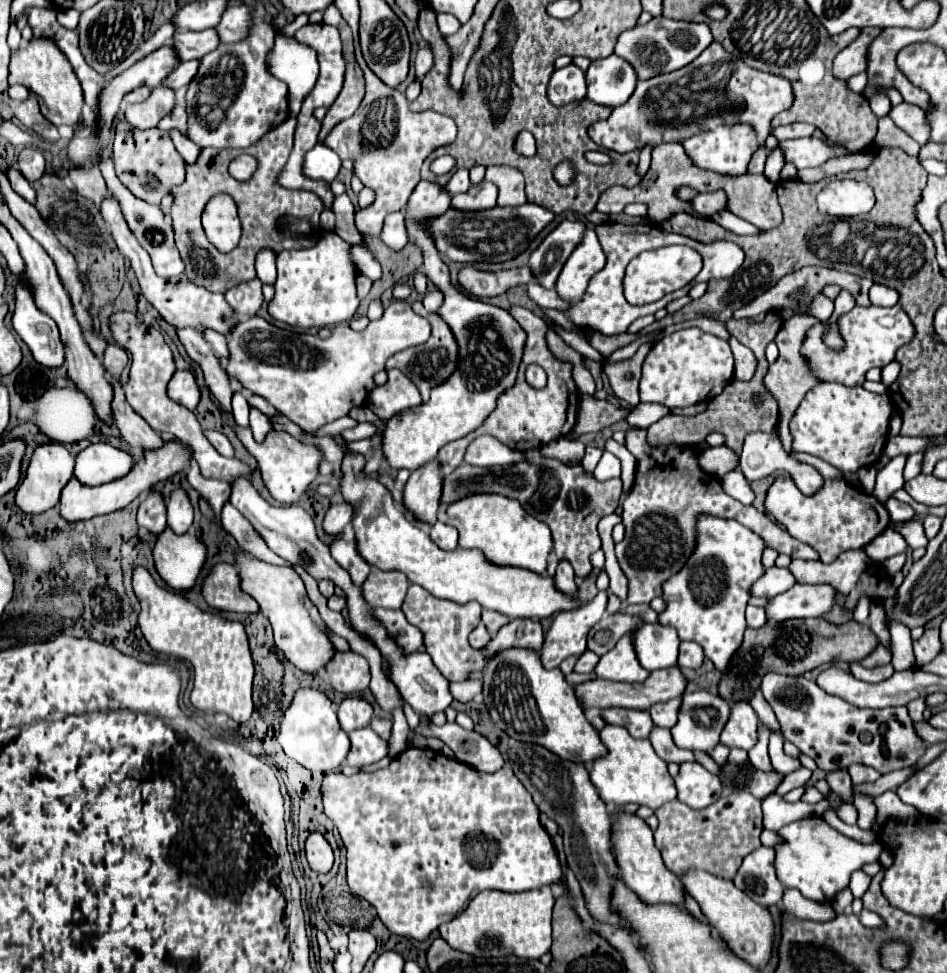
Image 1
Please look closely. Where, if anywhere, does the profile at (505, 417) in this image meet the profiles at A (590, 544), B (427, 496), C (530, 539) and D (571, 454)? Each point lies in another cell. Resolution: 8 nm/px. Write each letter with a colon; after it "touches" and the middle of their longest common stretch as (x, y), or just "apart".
A: touches (454, 469)
B: touches (439, 466)
C: apart
D: touches (551, 440)

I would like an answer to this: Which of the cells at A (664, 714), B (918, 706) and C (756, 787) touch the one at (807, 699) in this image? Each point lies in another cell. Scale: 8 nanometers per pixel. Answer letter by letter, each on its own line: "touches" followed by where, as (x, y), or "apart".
A: apart
B: touches (909, 714)
C: apart

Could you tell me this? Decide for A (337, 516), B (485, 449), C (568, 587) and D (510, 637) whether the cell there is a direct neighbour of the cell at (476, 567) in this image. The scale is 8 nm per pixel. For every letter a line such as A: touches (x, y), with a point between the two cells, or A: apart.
A: touches (350, 506)
B: apart
C: touches (564, 593)
D: touches (528, 618)

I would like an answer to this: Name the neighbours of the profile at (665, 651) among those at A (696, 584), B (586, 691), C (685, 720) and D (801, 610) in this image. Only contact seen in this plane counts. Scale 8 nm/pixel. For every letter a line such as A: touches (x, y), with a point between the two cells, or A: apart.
A: touches (671, 626)
B: touches (663, 668)
C: apart
D: apart

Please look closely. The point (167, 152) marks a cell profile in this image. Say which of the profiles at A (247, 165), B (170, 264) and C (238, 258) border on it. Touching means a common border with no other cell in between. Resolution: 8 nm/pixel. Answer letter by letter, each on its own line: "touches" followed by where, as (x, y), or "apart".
A: apart
B: touches (128, 188)
C: touches (182, 181)

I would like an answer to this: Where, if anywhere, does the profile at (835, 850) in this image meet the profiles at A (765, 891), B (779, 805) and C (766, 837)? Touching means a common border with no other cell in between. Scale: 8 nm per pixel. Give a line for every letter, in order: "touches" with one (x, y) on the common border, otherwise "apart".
A: touches (775, 869)
B: touches (799, 820)
C: touches (782, 838)

